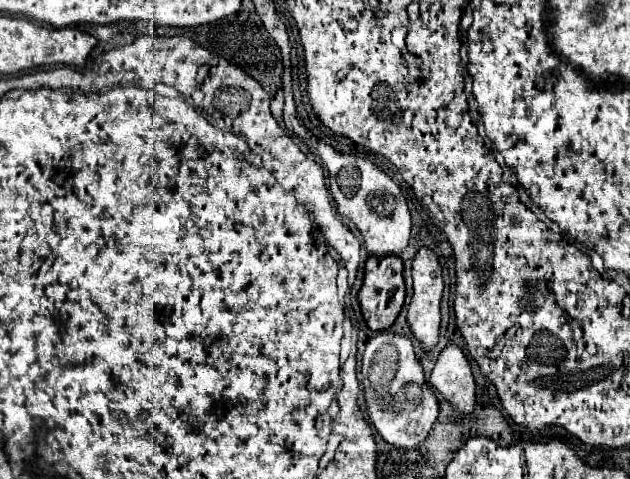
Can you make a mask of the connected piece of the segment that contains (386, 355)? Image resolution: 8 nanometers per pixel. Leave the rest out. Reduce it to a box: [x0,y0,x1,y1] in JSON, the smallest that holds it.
[362,332,438,450]

